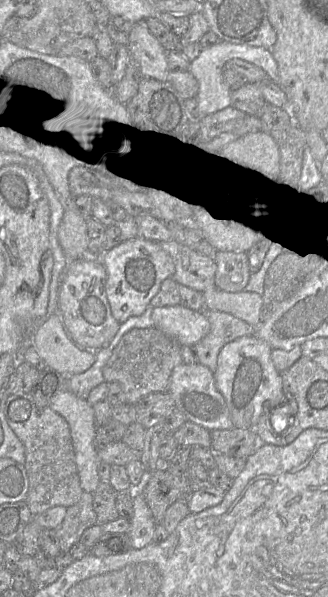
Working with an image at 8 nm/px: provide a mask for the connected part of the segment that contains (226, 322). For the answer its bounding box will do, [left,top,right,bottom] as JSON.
[194,309,255,373]

